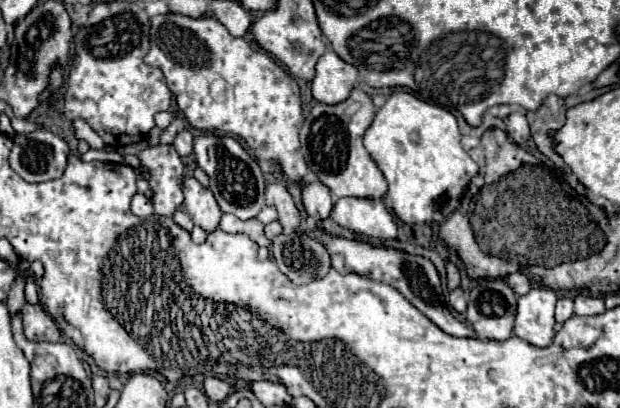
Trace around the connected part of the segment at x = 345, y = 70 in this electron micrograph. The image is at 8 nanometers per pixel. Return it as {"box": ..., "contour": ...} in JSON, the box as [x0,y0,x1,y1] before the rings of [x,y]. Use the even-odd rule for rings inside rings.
{"box":[312,49,358,105],"contour":[[[328,49],[316,65],[312,95],[320,103],[328,103],[328,105],[342,103],[354,89],[356,79],[358,79],[358,69],[342,61],[332,49]]]}

